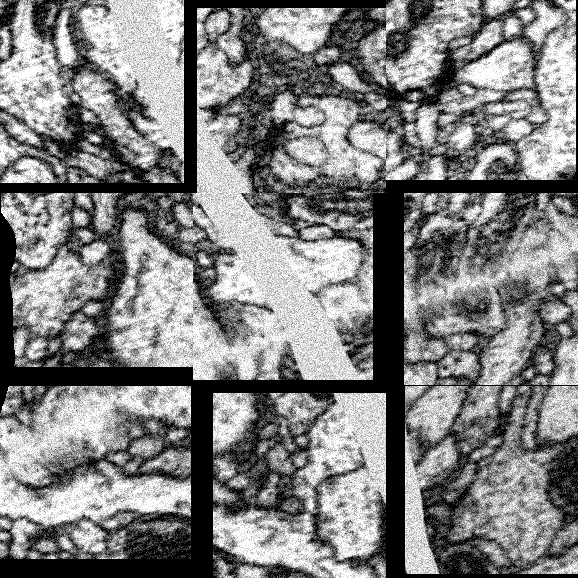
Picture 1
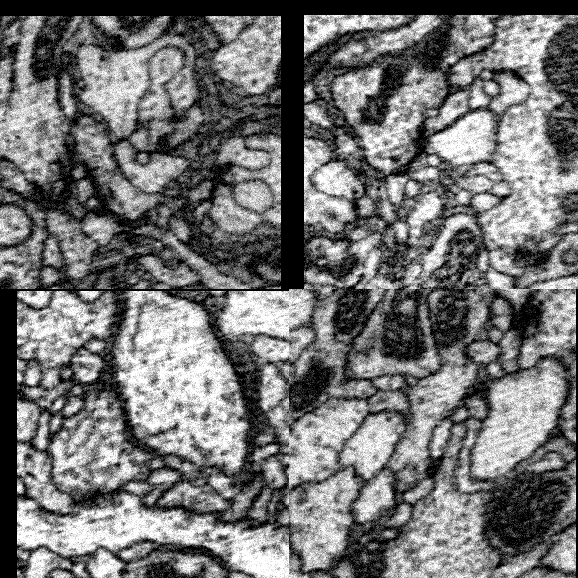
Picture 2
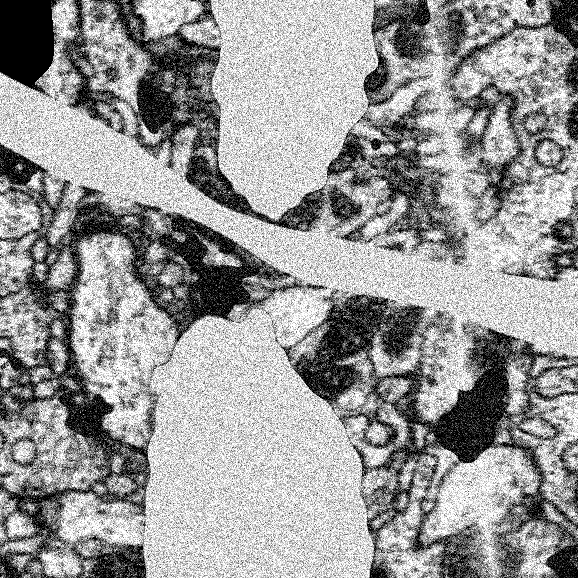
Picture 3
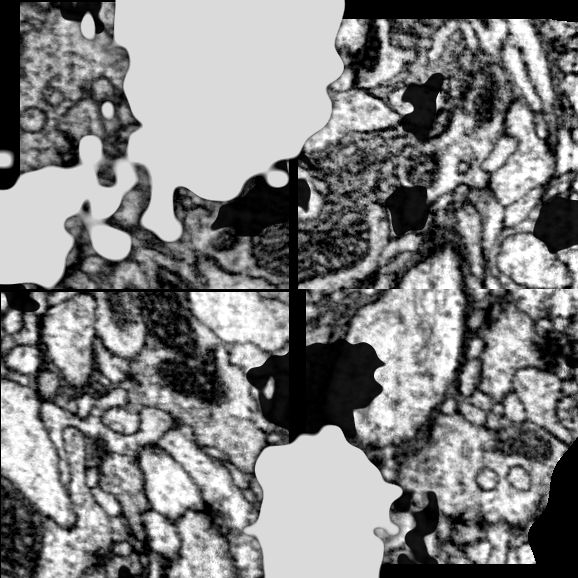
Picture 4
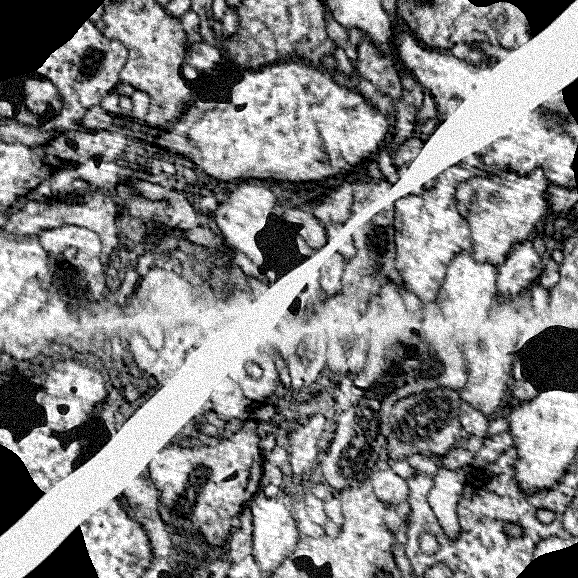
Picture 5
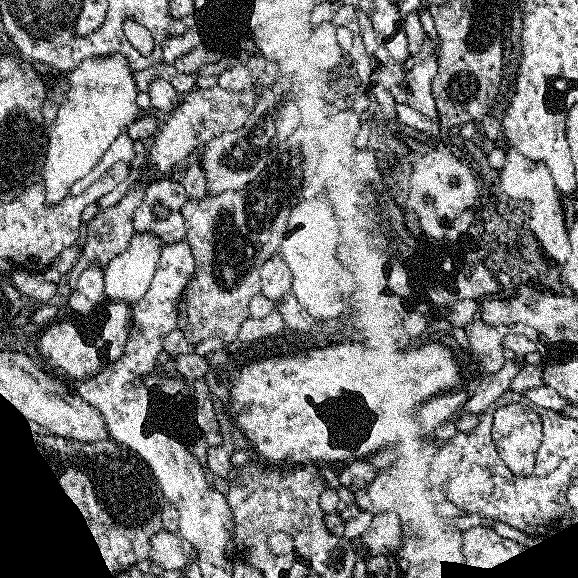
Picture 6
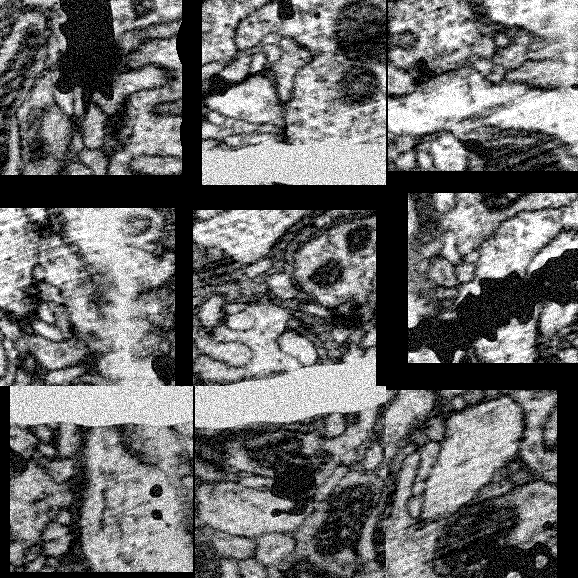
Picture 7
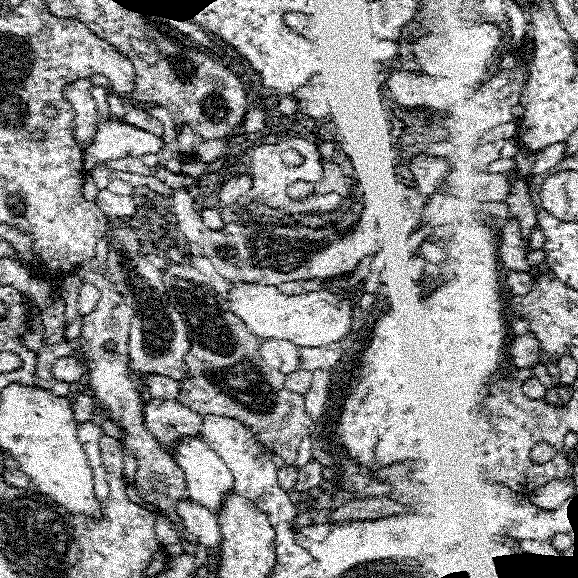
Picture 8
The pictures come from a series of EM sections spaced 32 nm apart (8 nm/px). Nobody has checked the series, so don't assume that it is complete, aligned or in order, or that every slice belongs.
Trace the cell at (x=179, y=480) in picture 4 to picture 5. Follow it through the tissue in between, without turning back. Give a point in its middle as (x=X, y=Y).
(x=463, y=299)

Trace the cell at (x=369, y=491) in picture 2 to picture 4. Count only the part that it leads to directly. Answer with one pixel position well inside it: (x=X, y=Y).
(x=163, y=539)

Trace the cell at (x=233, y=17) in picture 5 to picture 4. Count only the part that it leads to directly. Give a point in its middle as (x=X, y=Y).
(x=478, y=417)

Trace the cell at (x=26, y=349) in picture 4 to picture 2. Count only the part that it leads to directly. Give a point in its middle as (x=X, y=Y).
(x=482, y=353)

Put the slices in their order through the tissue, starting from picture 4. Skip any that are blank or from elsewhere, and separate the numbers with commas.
4, 3, 6, 8, 7, 1, 2, 5

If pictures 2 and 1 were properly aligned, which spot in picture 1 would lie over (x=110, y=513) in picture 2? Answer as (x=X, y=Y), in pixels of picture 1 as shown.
(x=89, y=484)

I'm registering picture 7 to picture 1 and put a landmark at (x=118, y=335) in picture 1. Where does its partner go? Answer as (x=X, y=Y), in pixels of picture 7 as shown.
(x=90, y=545)

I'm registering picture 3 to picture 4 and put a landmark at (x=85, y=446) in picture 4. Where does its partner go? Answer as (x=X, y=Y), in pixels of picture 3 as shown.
(x=412, y=469)

